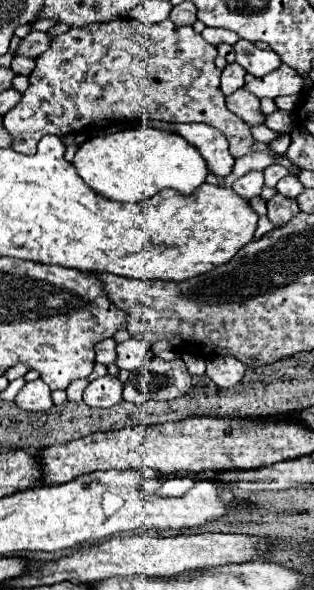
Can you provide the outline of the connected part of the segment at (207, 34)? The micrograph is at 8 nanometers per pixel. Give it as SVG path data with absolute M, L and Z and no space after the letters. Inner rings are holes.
M205 28L201 32L201 36L207 42L211 42L213 46L219 46L219 44L231 44L233 46L235 42L239 42L239 36L231 30L225 30L225 28Z

